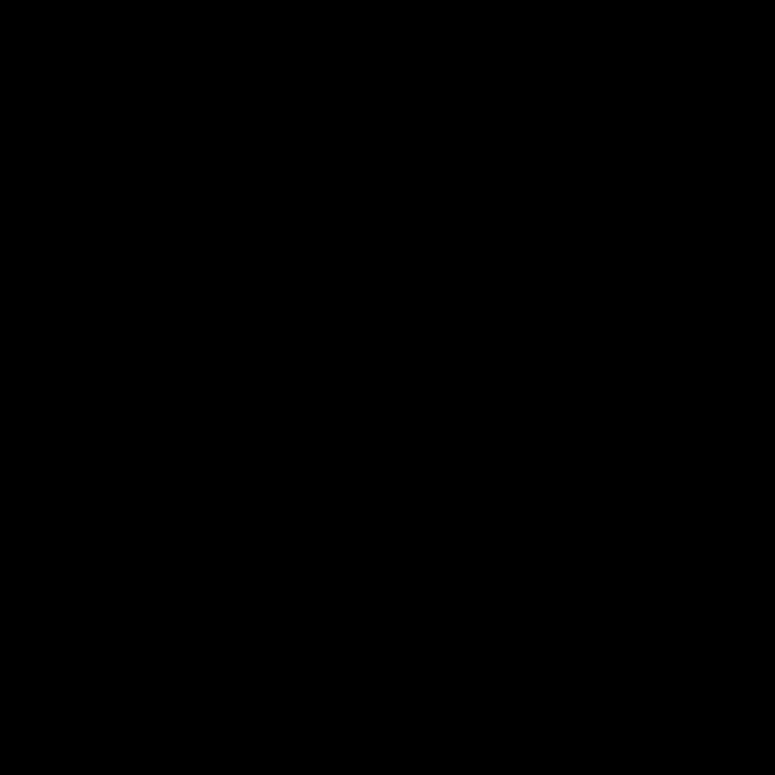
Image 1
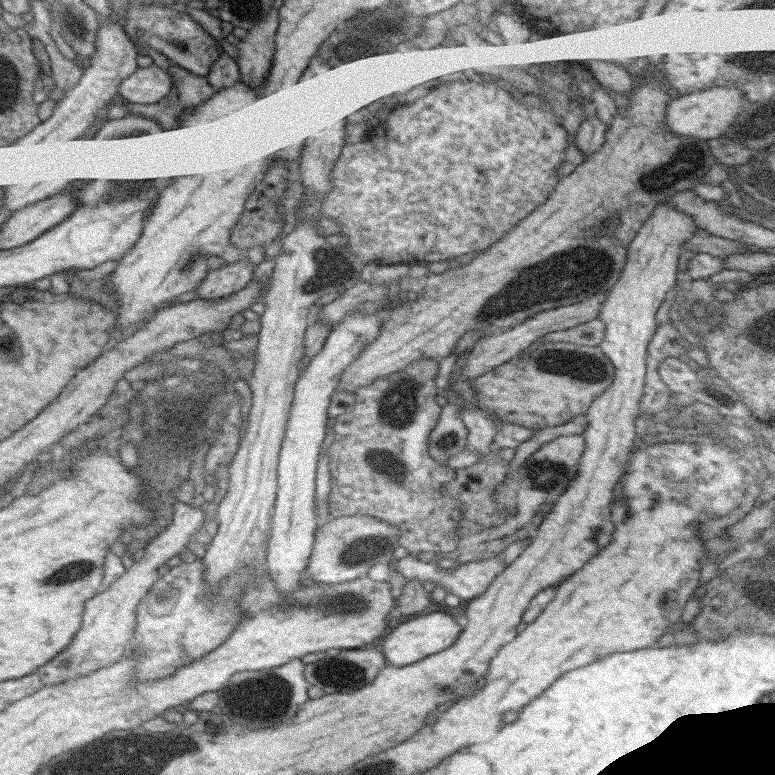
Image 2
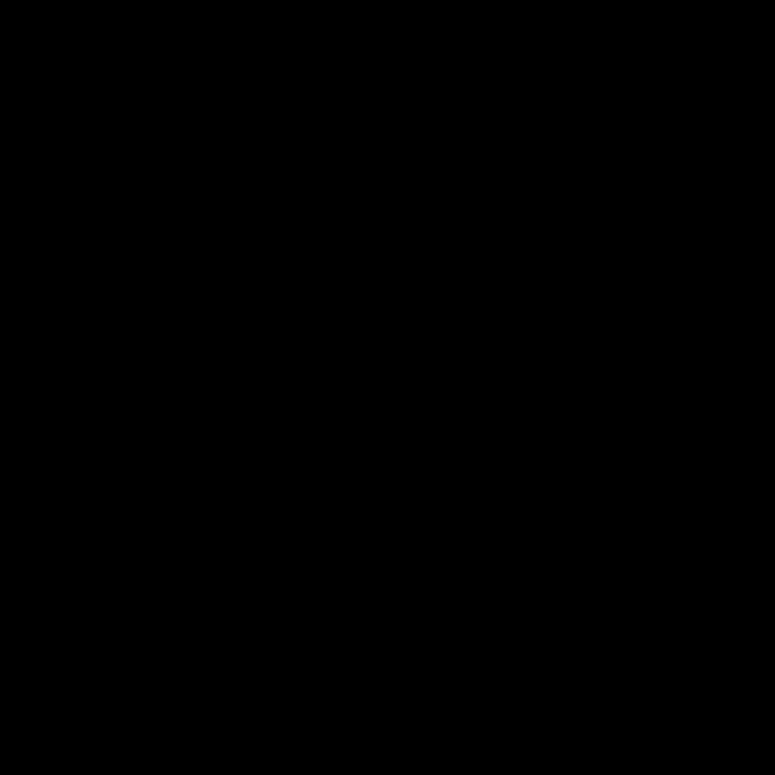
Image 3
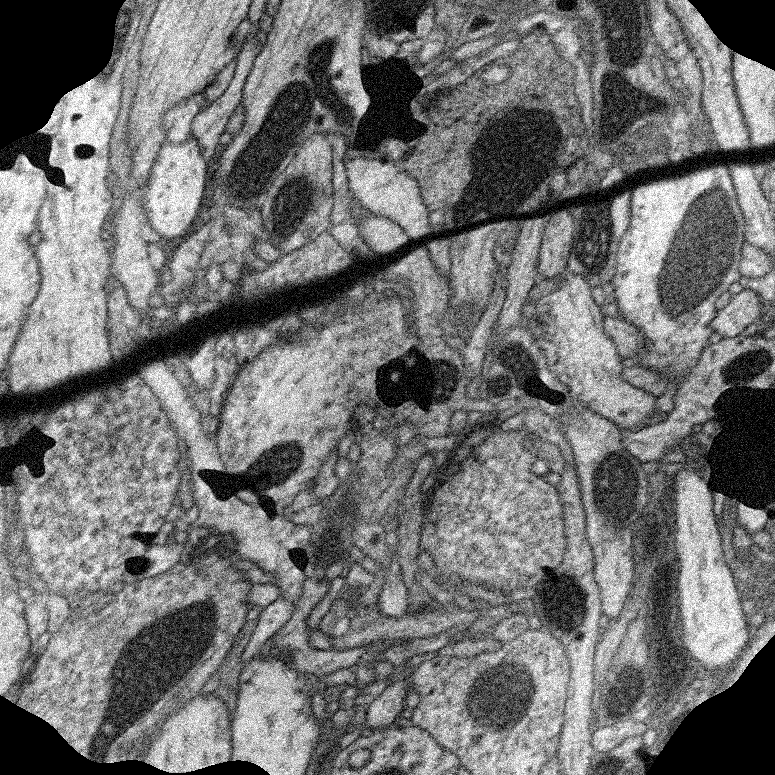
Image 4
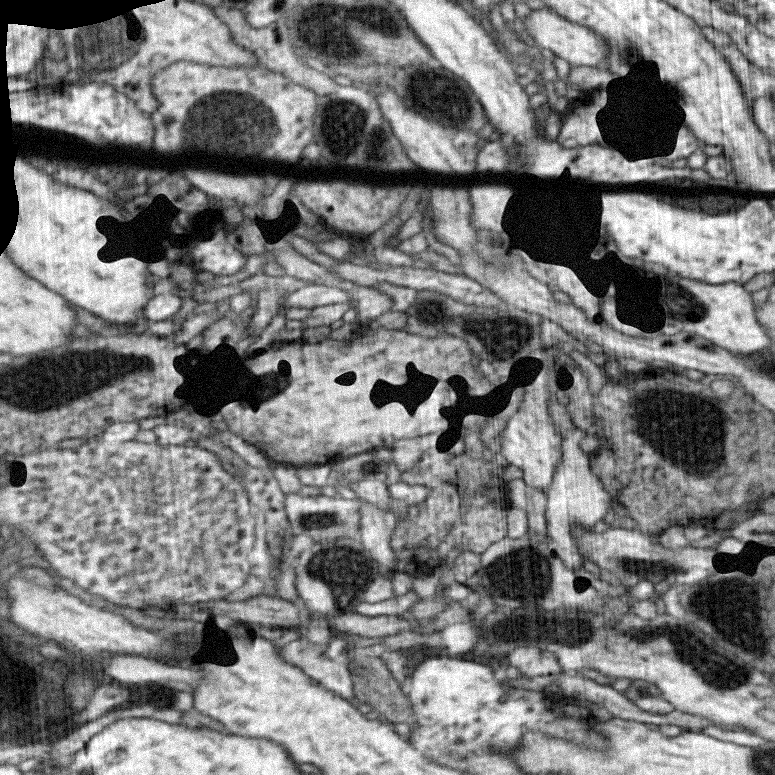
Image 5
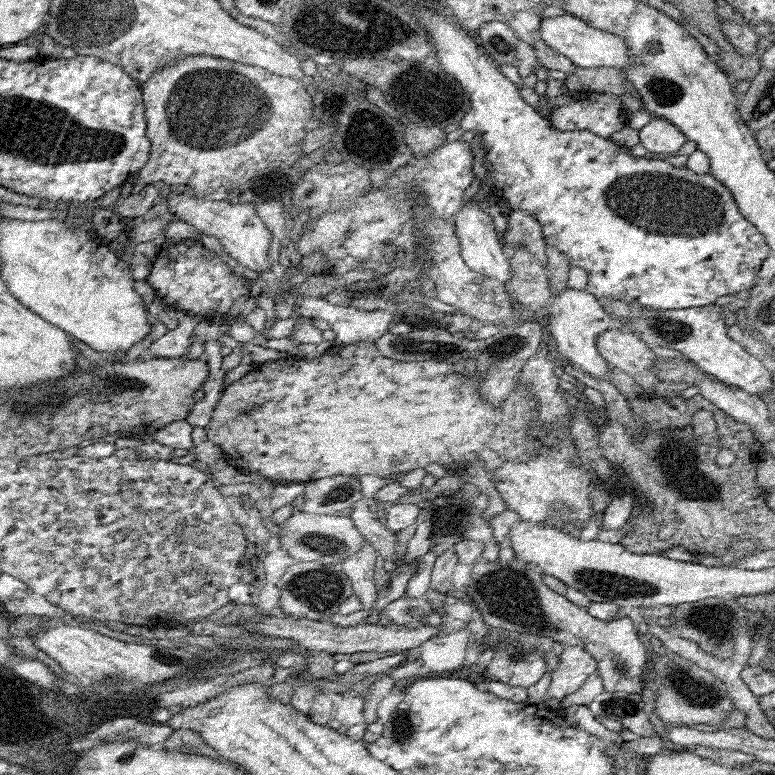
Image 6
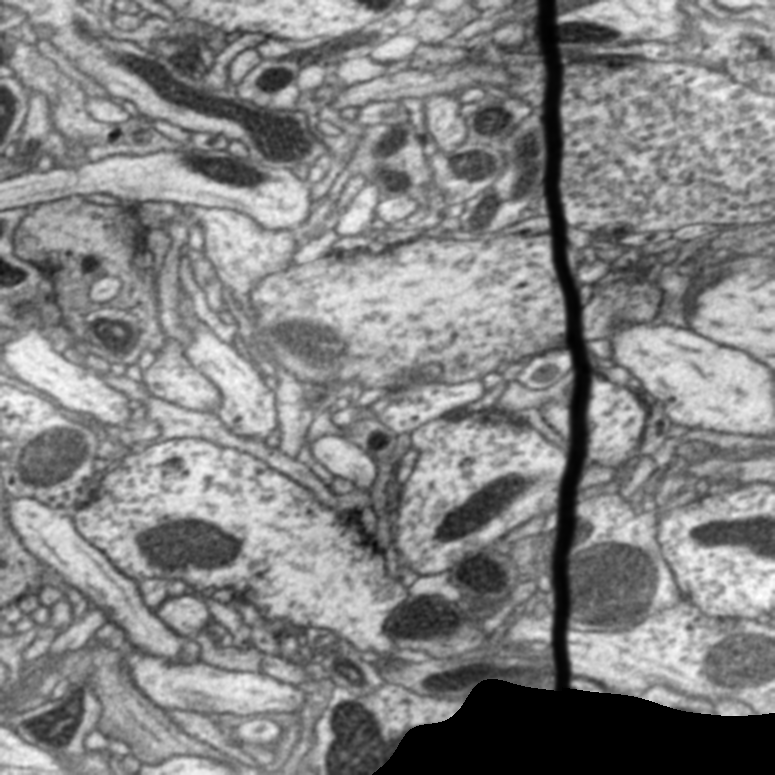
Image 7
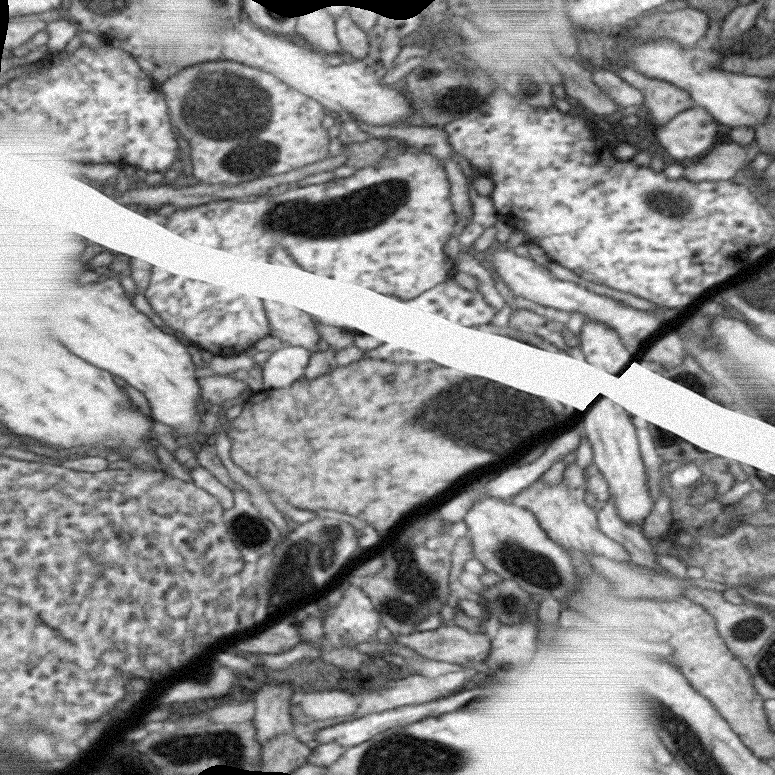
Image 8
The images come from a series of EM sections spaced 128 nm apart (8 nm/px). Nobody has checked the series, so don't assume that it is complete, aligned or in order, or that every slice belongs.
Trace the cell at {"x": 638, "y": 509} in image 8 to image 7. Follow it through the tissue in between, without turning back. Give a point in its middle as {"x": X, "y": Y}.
{"x": 247, "y": 410}

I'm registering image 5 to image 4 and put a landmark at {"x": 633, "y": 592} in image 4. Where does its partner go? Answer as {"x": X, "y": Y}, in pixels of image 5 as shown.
{"x": 387, "y": 71}

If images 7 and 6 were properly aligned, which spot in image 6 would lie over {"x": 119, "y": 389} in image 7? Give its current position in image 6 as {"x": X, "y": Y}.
{"x": 702, "y": 369}

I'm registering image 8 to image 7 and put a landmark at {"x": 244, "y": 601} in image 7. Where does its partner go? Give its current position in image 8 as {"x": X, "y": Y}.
{"x": 618, "y": 138}

